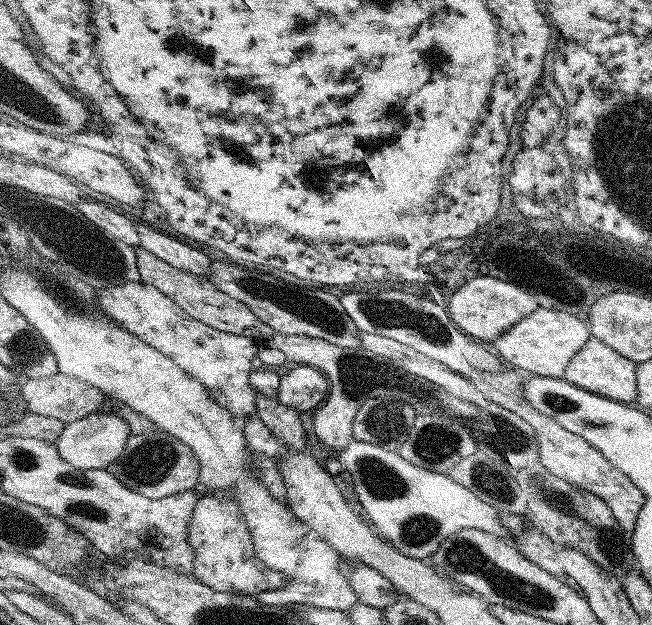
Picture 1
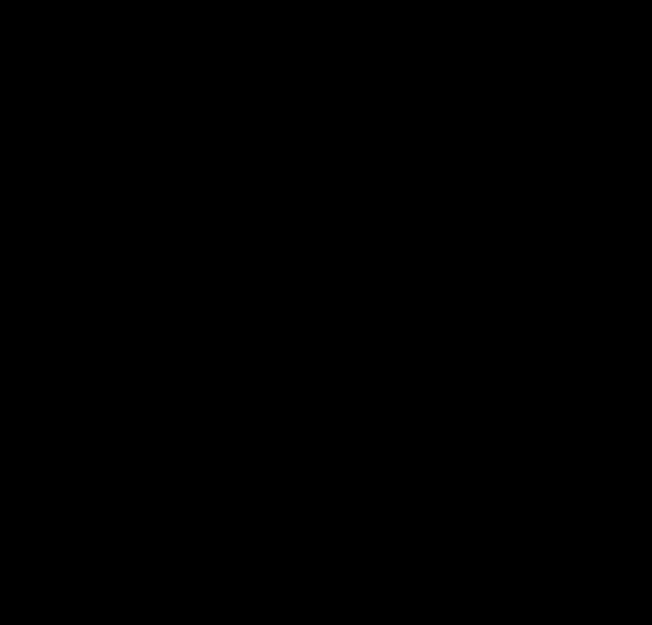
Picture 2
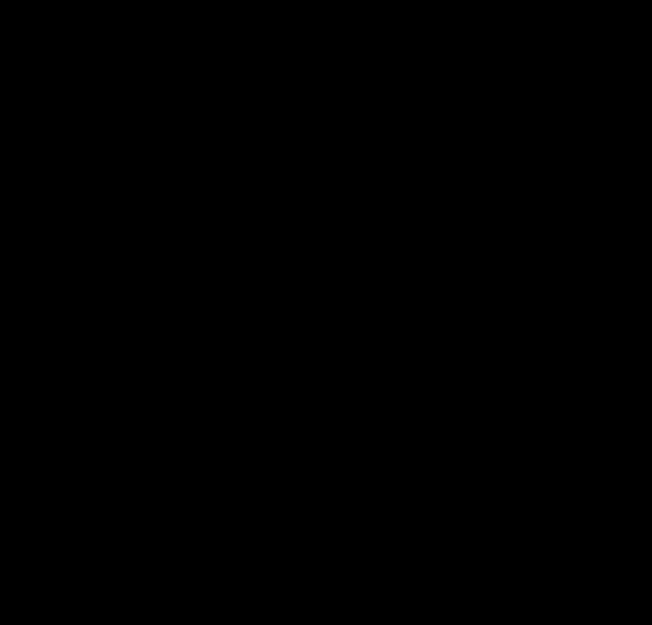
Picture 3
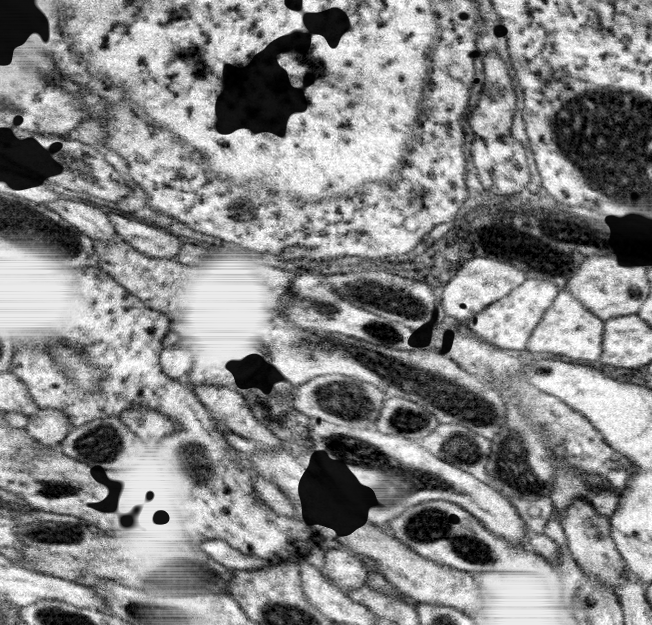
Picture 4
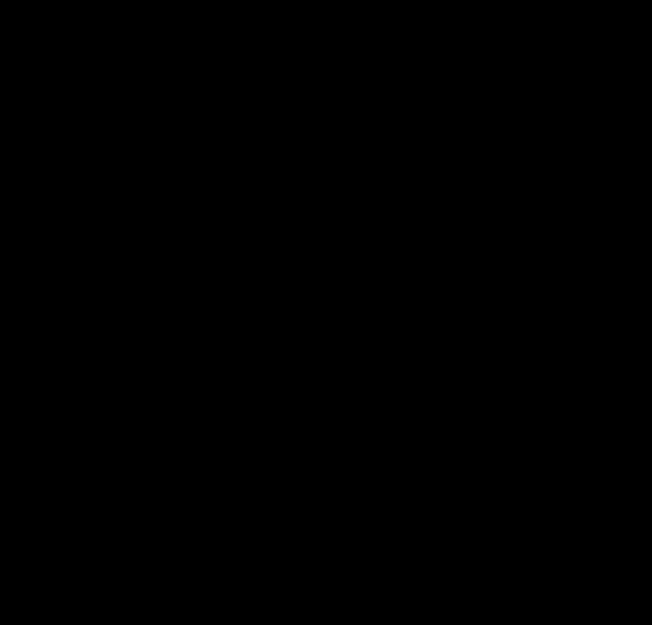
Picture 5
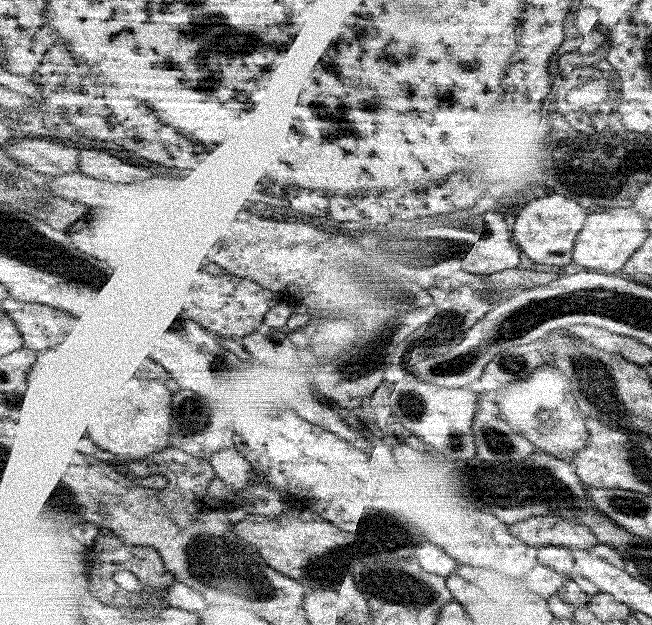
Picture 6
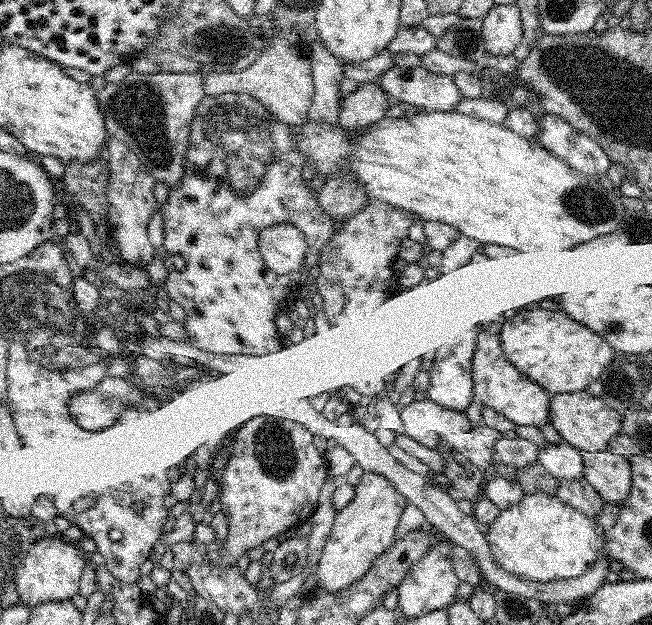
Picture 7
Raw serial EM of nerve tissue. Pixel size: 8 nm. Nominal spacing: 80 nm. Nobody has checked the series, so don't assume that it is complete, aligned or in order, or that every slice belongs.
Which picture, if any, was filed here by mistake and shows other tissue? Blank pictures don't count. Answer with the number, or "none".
7

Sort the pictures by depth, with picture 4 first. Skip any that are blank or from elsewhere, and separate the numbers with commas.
4, 1, 6

